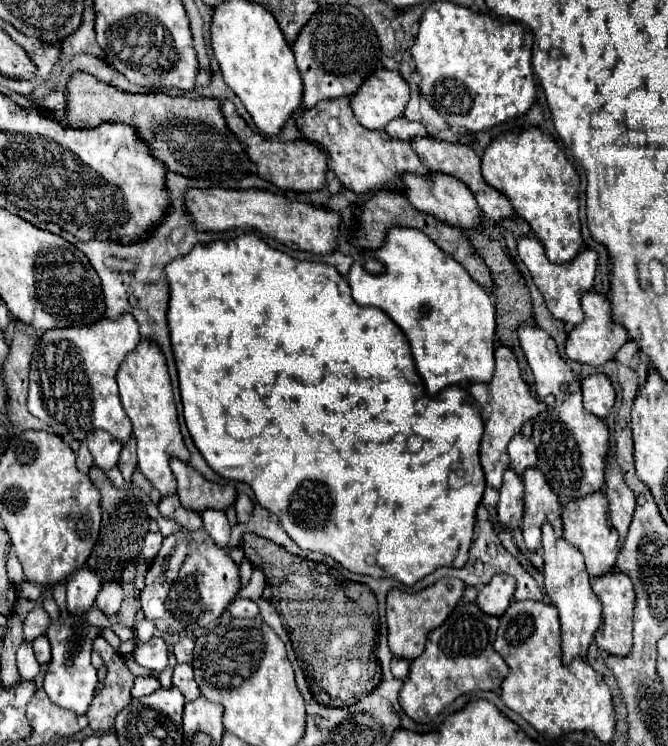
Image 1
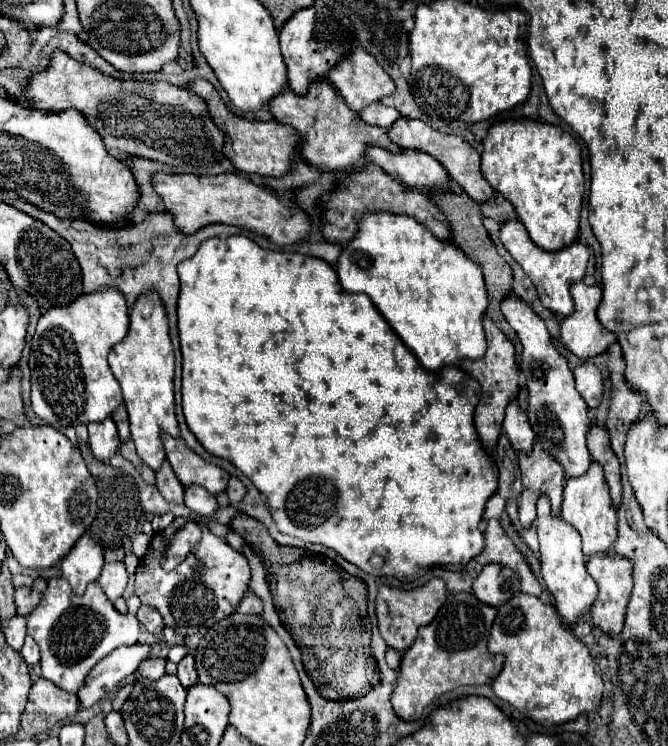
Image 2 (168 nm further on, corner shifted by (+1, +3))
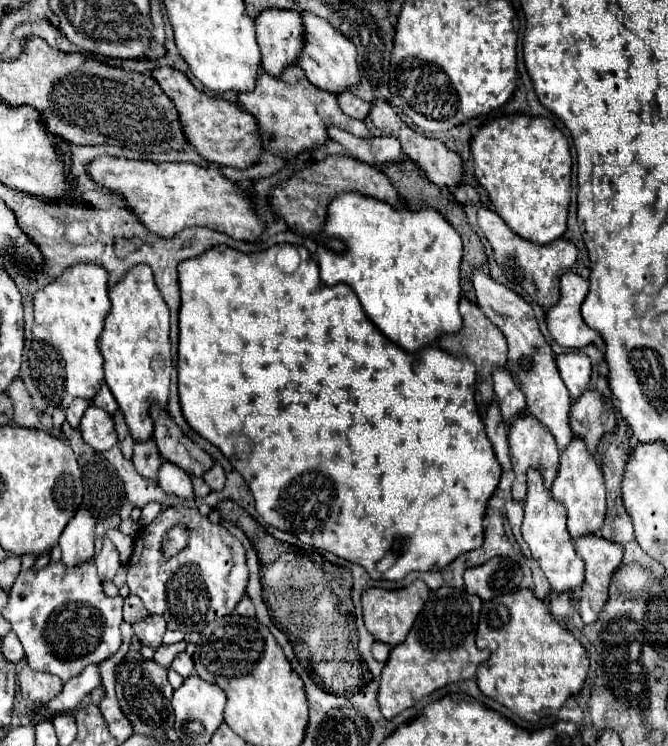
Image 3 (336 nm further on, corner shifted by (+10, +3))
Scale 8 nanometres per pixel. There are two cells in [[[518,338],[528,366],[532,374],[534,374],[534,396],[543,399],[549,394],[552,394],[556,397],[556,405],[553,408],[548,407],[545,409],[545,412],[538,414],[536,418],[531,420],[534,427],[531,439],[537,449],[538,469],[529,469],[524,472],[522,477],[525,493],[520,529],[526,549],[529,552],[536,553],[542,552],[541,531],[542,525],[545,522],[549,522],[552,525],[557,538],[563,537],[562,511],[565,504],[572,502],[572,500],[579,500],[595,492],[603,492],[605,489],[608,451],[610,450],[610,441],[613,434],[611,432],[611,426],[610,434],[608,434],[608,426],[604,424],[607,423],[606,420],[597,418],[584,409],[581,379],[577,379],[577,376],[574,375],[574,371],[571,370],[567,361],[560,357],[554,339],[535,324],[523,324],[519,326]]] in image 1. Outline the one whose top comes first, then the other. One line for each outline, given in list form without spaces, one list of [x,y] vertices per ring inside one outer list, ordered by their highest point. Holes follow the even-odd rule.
[[[523,324],[518,328],[518,338],[528,366],[532,374],[534,374],[534,396],[543,399],[549,394],[552,394],[556,397],[556,405],[553,408],[548,407],[545,409],[545,412],[538,414],[536,418],[531,420],[534,427],[531,439],[537,449],[539,471],[546,478],[552,491],[556,493],[560,505],[563,507],[568,502],[572,502],[572,500],[579,500],[595,492],[603,492],[606,484],[608,451],[610,450],[610,441],[613,437],[611,426],[610,434],[608,434],[608,426],[604,424],[607,423],[606,420],[597,418],[584,409],[581,379],[577,379],[577,376],[574,375],[574,371],[571,370],[567,361],[560,357],[554,339],[549,334],[541,330],[538,325]]]
[[[529,469],[522,477],[525,487],[521,532],[529,552],[542,552],[542,525],[549,522],[557,538],[563,537],[563,506],[539,469]]]

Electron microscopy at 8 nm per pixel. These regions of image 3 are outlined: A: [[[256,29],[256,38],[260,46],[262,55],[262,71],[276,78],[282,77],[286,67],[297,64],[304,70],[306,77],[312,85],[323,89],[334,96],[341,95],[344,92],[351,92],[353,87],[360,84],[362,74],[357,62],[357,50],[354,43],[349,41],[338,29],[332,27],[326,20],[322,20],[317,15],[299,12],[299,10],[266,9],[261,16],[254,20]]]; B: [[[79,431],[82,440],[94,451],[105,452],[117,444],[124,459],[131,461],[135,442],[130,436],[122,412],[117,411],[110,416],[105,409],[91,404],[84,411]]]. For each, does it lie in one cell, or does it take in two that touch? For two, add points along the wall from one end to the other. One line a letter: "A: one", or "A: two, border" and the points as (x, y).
A: two, border (302, 12), (305, 43), (296, 59), (297, 63)
B: two, border (113, 416), (112, 420), (117, 443)

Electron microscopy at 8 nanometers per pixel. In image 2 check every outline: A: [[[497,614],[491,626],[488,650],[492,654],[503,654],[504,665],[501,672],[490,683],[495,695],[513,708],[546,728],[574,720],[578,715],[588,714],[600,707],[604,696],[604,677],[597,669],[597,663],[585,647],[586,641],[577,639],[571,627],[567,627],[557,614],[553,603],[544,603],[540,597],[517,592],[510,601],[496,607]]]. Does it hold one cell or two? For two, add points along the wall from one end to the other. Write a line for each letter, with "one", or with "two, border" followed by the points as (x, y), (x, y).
A: one

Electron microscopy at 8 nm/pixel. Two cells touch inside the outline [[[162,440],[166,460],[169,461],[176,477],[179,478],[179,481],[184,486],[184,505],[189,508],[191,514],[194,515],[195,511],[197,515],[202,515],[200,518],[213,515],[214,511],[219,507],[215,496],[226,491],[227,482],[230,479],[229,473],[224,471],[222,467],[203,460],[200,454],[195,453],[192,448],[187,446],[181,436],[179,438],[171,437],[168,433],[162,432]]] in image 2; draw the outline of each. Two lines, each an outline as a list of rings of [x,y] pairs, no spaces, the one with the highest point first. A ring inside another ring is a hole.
[[[162,432],[162,440],[166,460],[183,486],[201,485],[213,496],[226,491],[230,476],[222,467],[203,460],[200,454],[187,446],[181,436],[171,437],[168,433]]]
[[[197,484],[184,486],[183,503],[189,508],[191,514],[194,515],[195,511],[197,515],[202,515],[200,518],[213,515],[219,507],[215,496]]]

